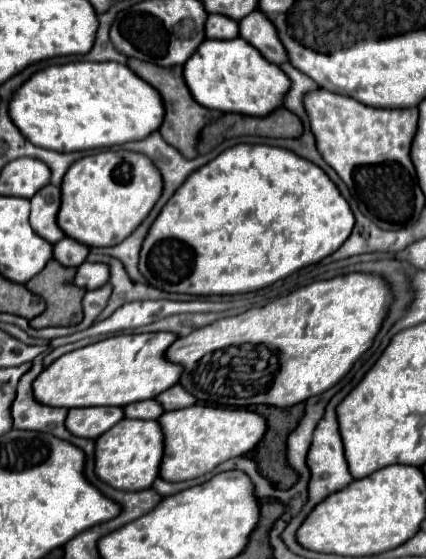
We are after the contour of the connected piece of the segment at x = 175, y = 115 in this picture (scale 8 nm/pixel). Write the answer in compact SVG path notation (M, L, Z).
M129 59L127 63L141 79L145 79L147 83L151 83L155 89L159 89L161 97L163 97L163 103L165 103L165 121L161 125L161 135L163 139L169 143L169 145L175 145L175 149L179 149L185 157L197 157L197 137L199 137L199 131L209 123L209 111L199 105L185 79L183 79L183 67L159 67L159 65L147 65L145 61L139 61L139 59Z

